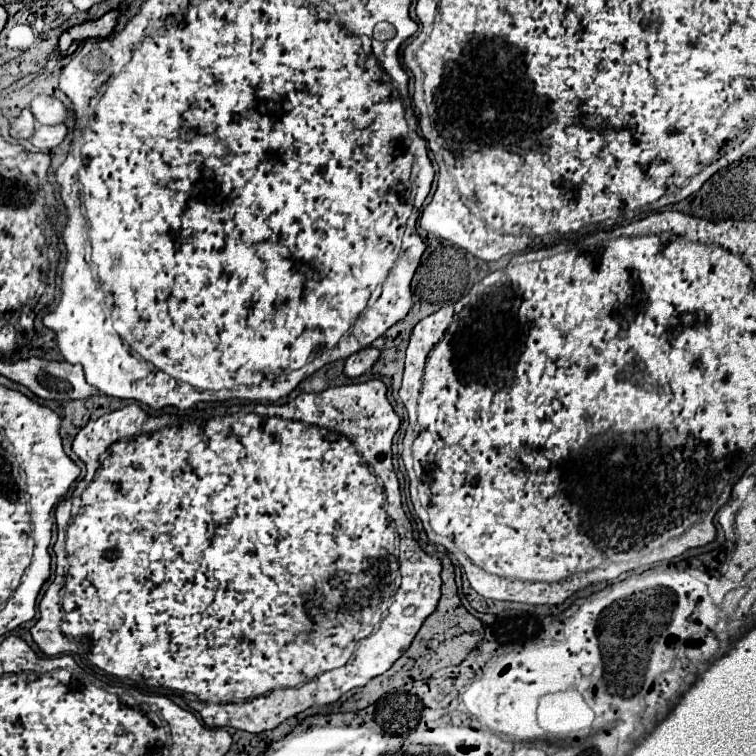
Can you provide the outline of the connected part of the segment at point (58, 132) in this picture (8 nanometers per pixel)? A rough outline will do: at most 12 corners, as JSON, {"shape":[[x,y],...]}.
{"shape":[[42,125],[34,133],[36,149],[58,147],[68,135],[68,127]]}

